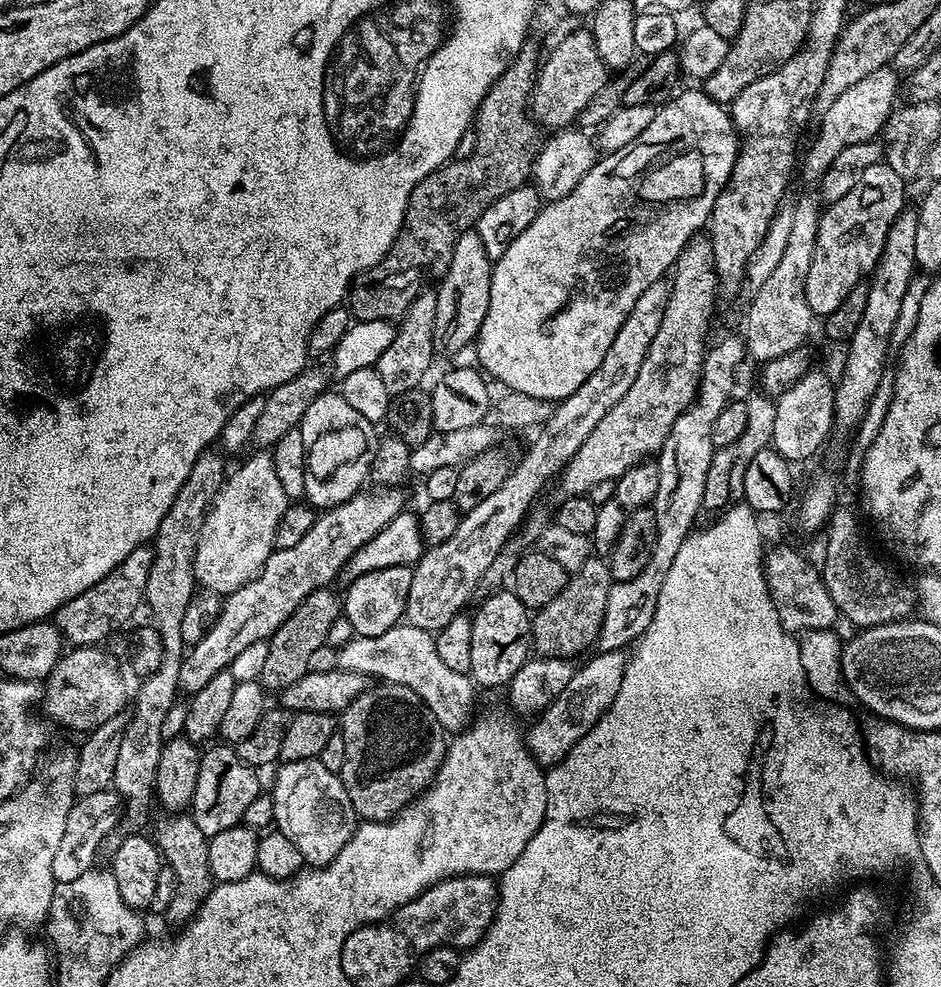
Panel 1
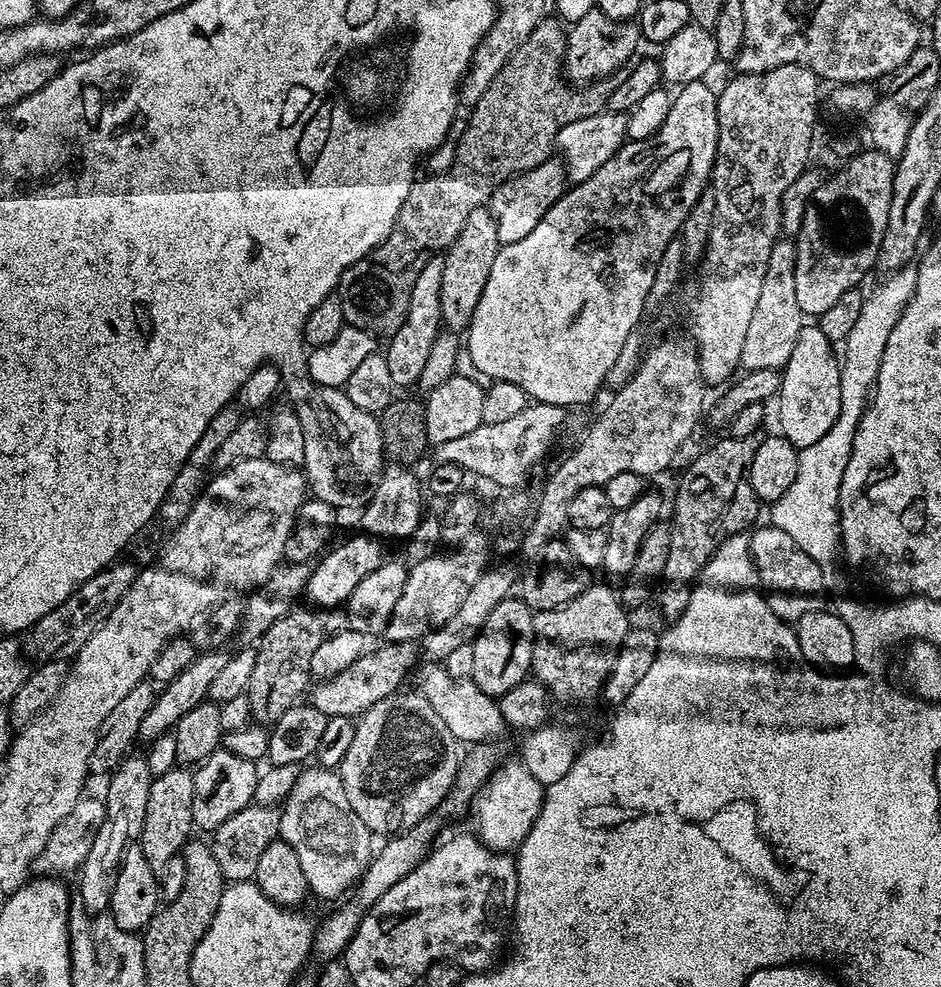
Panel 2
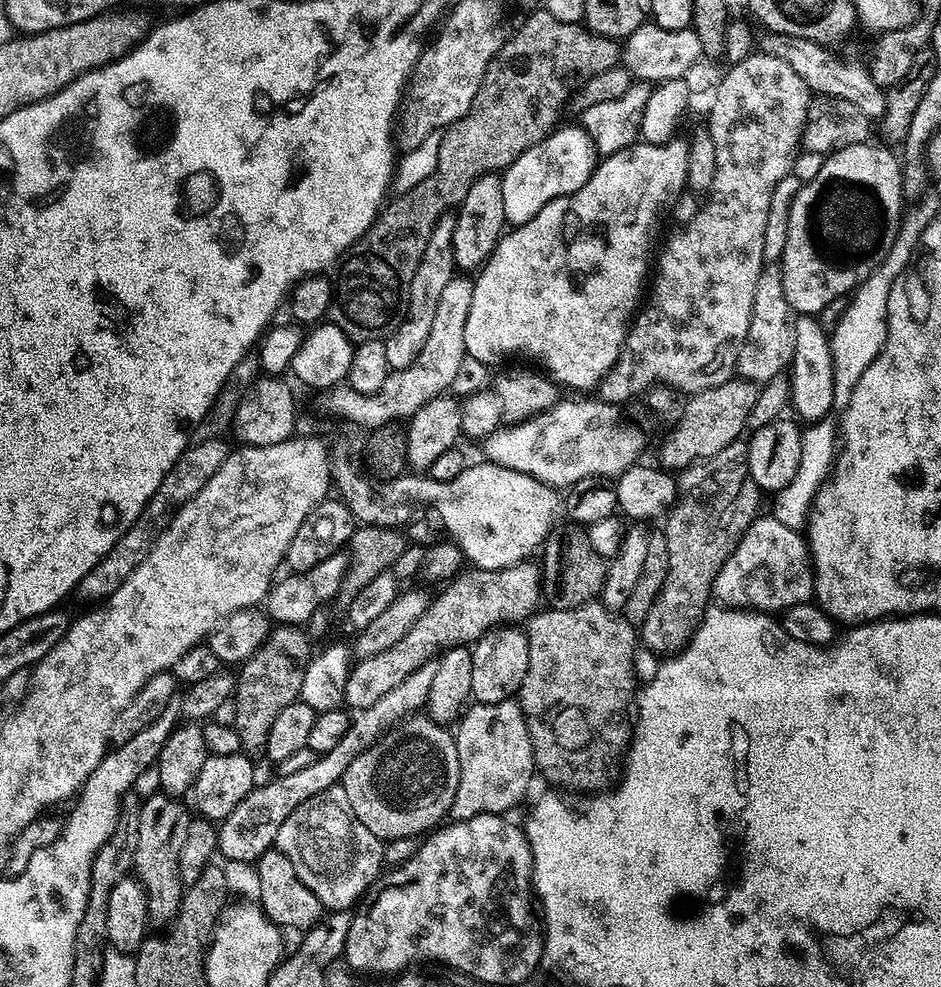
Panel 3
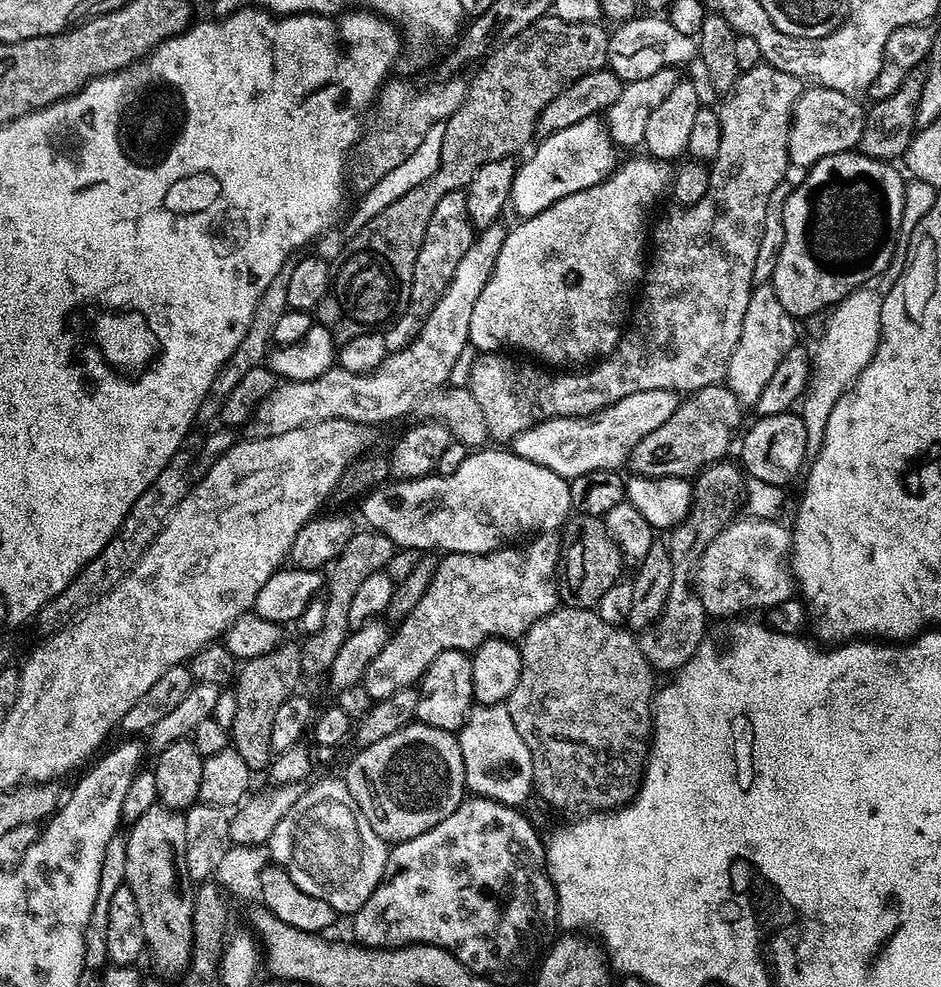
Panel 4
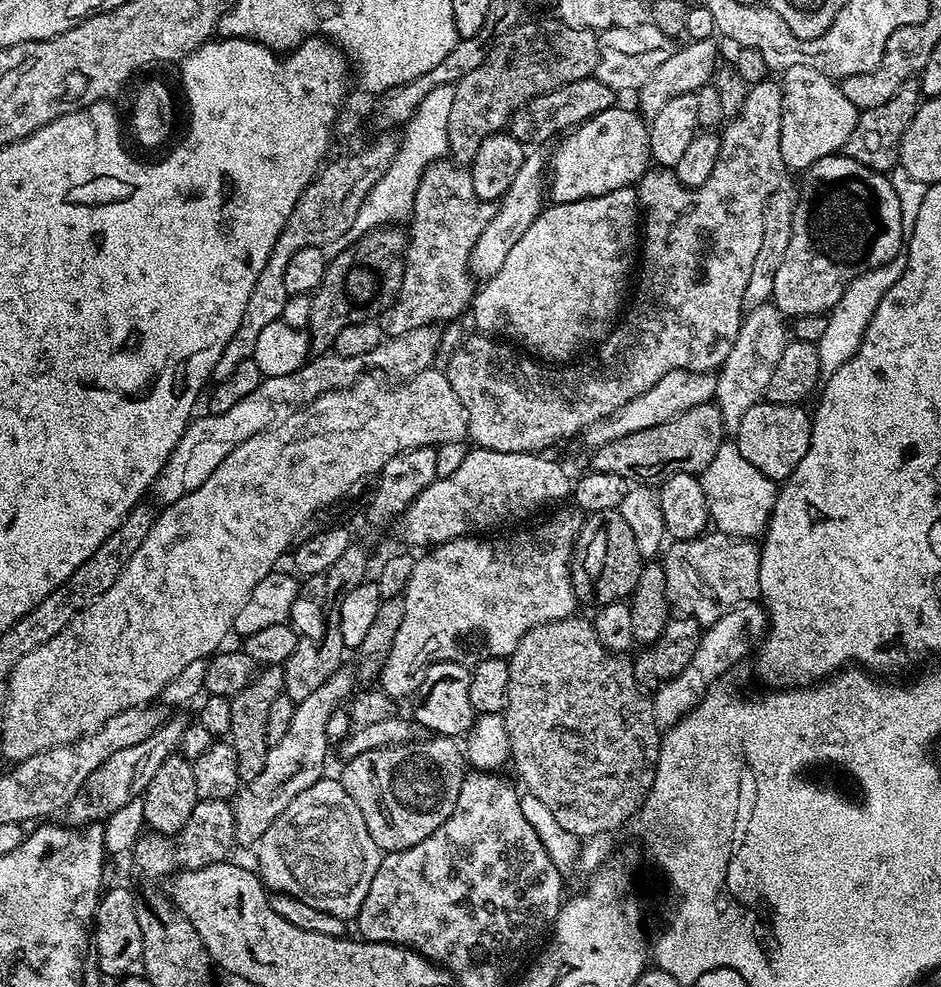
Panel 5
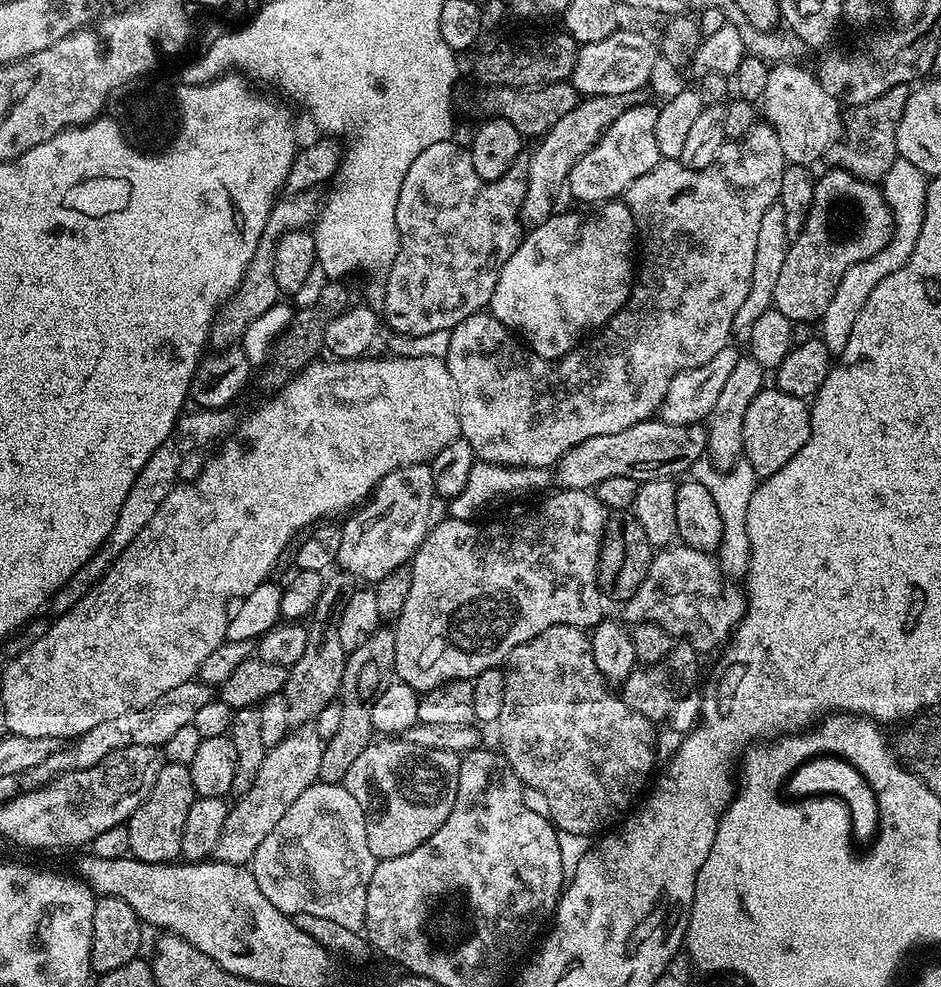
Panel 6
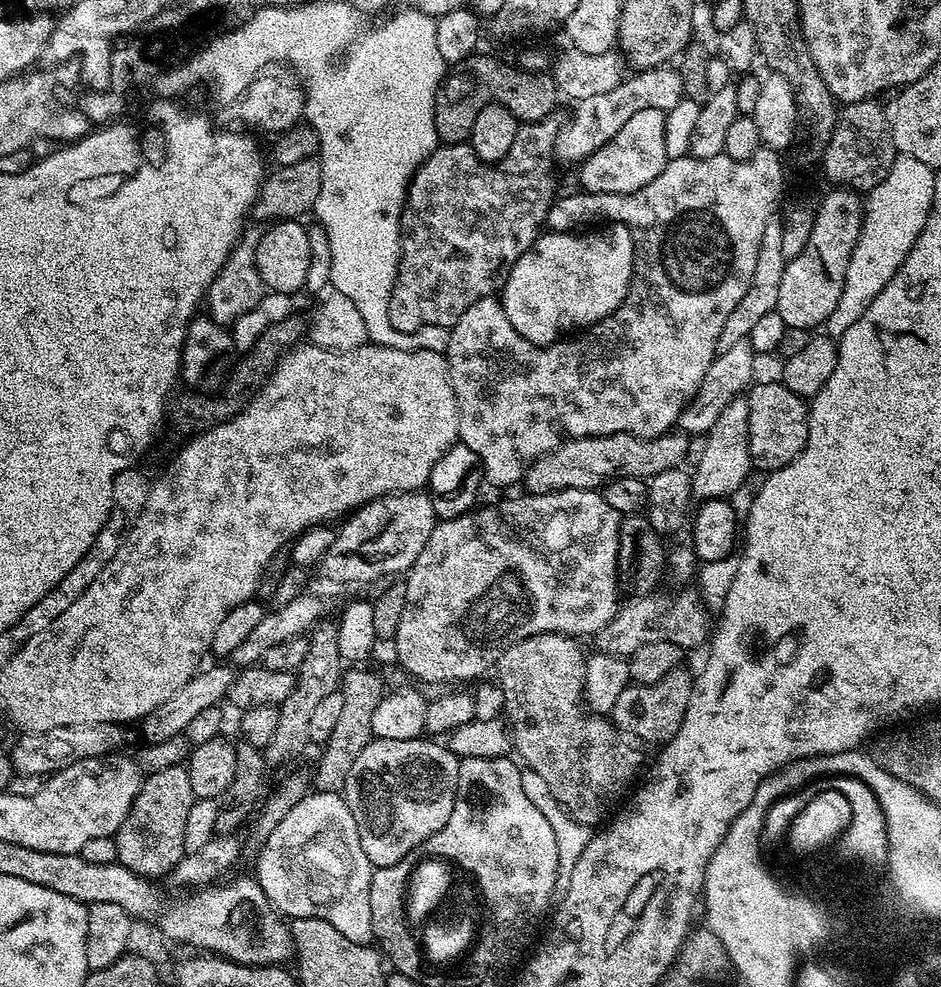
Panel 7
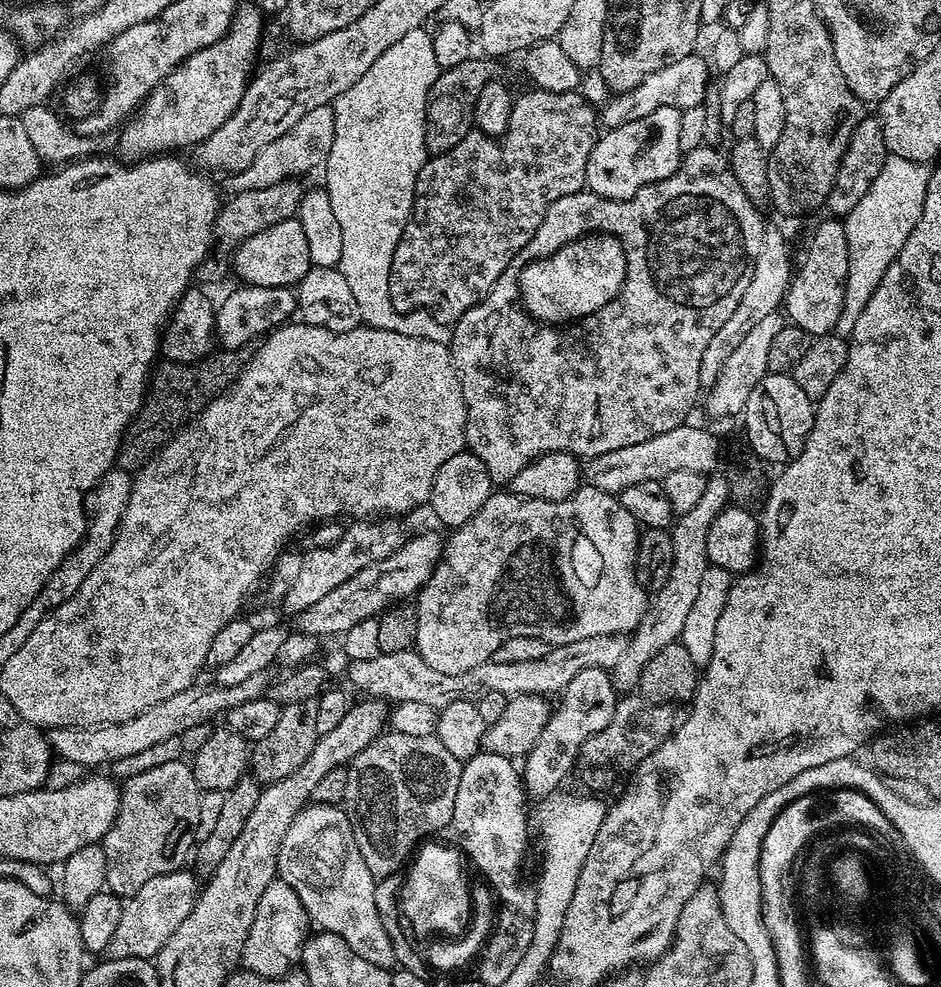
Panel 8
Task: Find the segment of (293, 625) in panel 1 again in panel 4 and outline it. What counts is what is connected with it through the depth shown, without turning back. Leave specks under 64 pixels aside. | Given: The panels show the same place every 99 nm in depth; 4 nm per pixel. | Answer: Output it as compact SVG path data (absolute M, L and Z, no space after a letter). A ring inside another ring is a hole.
M285 642L270 654L253 660L245 660L239 665L234 681L234 691L238 698L238 711L234 714L234 726L230 729L230 746L238 753L242 762L254 773L267 769L274 759L270 746L270 733L277 711L297 691L304 667L300 661L301 645Z

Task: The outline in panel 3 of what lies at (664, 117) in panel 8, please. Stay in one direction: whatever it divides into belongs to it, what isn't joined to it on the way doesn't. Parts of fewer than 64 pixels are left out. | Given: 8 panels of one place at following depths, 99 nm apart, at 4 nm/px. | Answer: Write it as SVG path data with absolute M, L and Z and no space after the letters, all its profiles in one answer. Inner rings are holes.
M557 127L551 136L534 145L531 152L524 152L511 166L504 169L502 183L507 219L516 226L533 220L551 200L557 200L559 196L571 193L583 184L586 173L595 172L597 163L596 143L583 127Z

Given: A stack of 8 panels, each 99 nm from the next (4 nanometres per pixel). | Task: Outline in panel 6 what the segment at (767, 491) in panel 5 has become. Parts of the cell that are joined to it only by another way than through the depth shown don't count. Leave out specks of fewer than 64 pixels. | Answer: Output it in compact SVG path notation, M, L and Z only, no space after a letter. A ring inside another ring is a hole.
M705 456L698 462L694 462L690 476L710 492L722 519L723 538L716 551L716 560L721 571L728 576L736 572L743 573L747 569L749 560L746 513L750 508L750 500L754 496L754 490L759 484L756 472L745 460L737 461L736 465L730 469L719 469L711 459Z

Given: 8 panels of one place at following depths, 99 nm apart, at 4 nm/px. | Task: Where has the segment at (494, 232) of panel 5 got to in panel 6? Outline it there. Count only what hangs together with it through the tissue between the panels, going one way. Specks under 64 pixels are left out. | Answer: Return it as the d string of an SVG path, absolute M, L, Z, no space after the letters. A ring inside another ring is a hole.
M590 96L581 99L568 114L565 114L550 126L547 133L539 137L532 158L526 162L526 183L524 198L520 205L520 219L525 225L541 224L553 215L552 203L556 200L556 191L565 187L573 166L596 145L602 134L630 106L628 96Z

